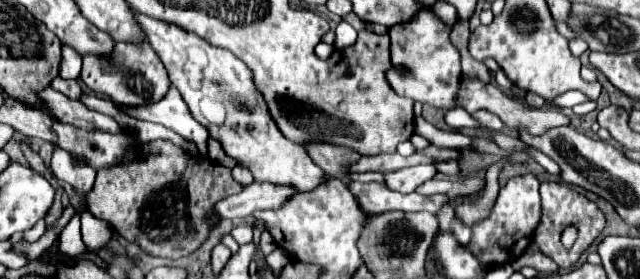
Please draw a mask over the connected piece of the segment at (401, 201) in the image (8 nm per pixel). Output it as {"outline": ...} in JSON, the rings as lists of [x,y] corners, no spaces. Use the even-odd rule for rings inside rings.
{"outline":[[[353,182],[351,194],[359,198],[359,204],[369,214],[381,214],[389,210],[403,210],[403,212],[431,212],[435,214],[449,198],[443,194],[423,196],[417,192],[399,194],[387,188],[383,182]]]}

